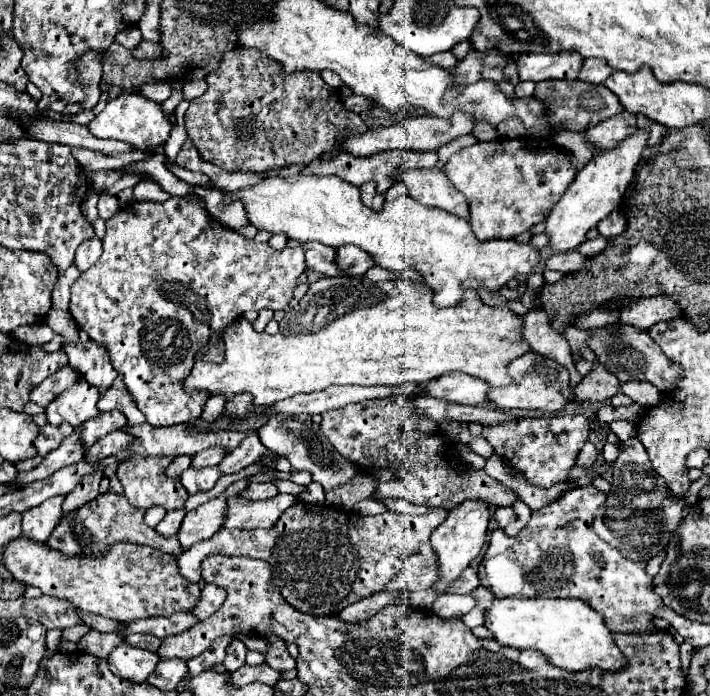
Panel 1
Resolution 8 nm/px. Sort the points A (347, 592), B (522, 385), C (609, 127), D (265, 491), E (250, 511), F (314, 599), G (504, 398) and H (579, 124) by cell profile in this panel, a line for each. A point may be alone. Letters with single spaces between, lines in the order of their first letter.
A F
B G
C
D
E
H

